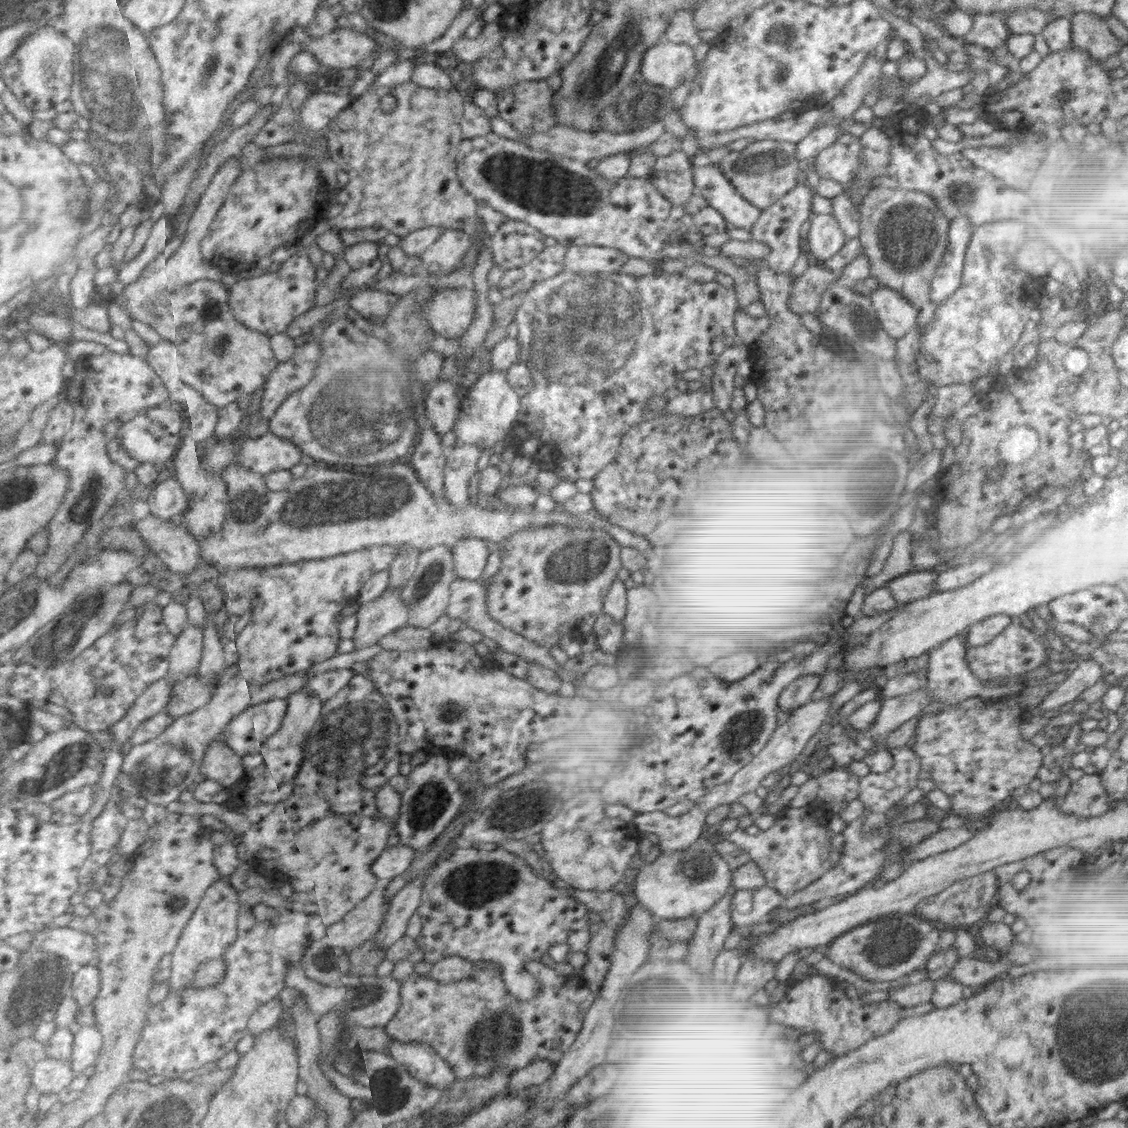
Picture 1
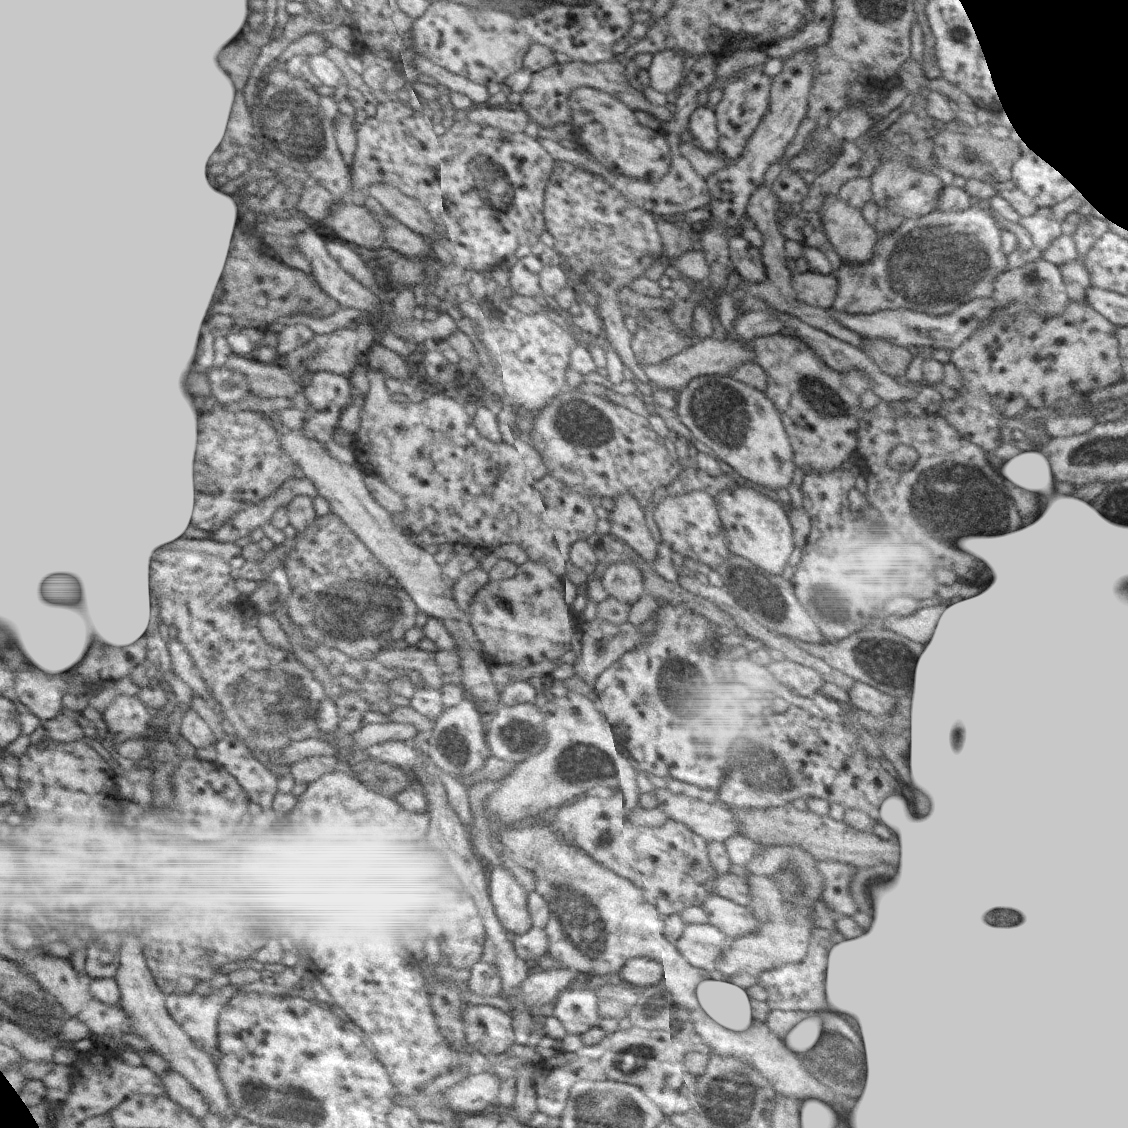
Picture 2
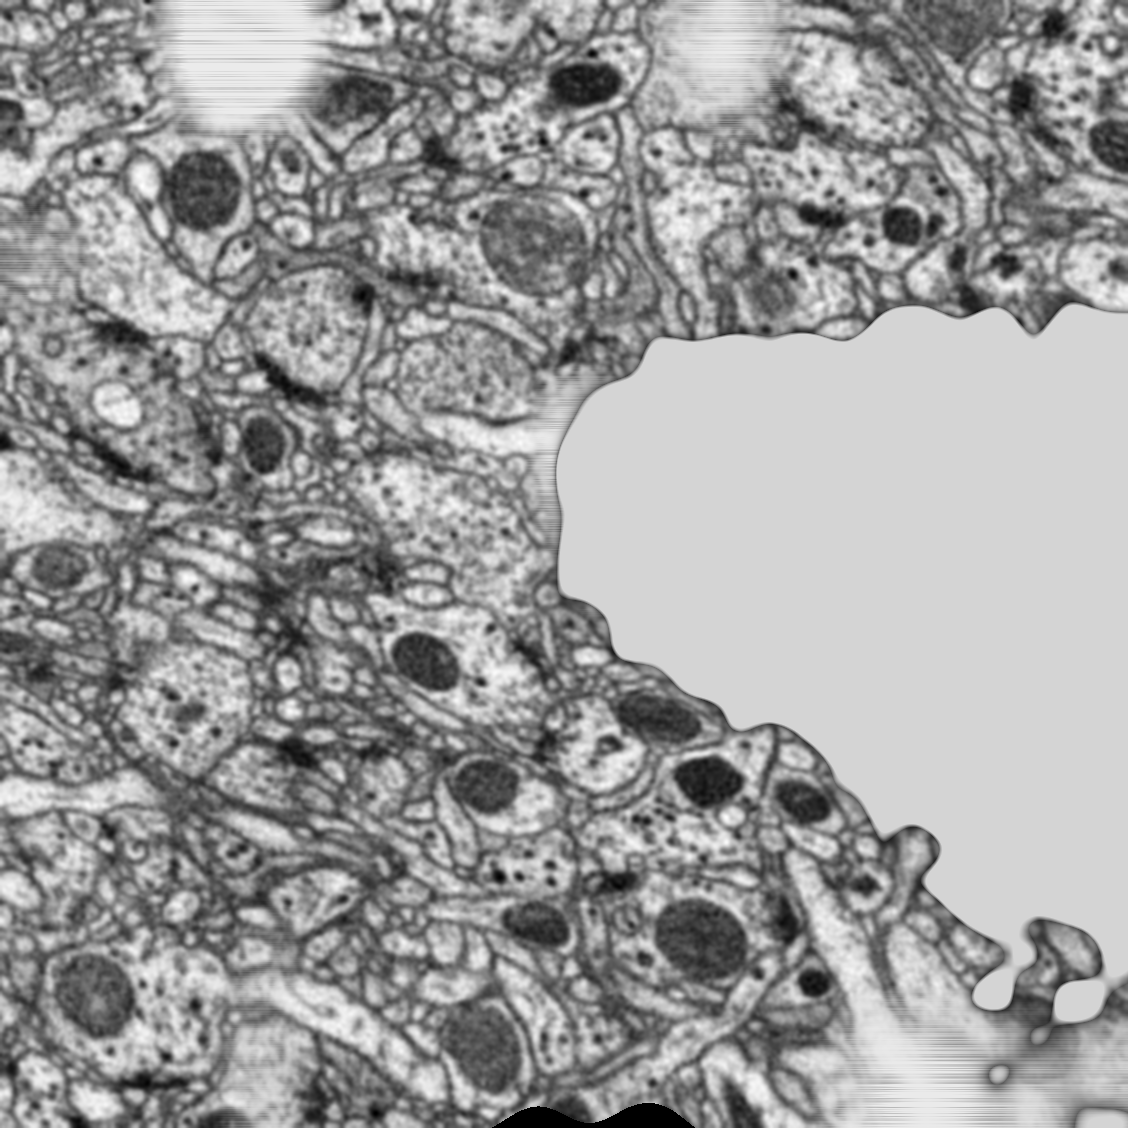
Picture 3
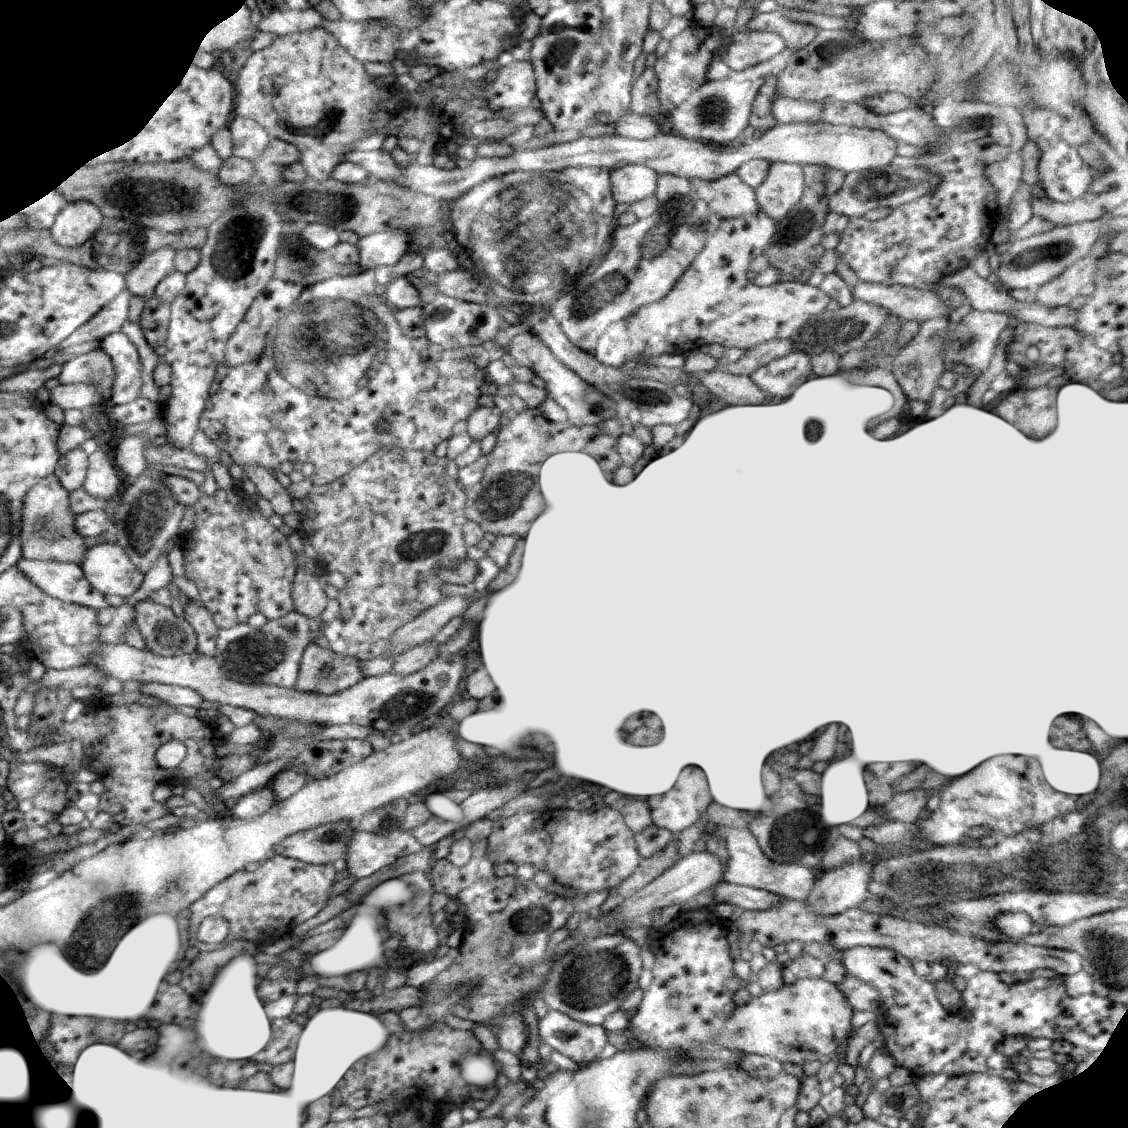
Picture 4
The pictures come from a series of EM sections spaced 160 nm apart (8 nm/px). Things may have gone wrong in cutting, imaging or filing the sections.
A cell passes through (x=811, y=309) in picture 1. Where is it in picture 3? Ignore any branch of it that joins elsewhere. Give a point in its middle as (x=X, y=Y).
(x=296, y=231)

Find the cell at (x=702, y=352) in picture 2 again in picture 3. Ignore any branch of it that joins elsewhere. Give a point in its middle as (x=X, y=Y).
(x=462, y=831)

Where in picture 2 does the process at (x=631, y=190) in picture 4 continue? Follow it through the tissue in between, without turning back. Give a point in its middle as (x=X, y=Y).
(x=509, y=898)

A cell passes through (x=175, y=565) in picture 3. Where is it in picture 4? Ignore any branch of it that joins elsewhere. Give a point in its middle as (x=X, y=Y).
(x=368, y=853)

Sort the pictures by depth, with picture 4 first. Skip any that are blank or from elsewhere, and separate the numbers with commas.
4, 1, 3, 2

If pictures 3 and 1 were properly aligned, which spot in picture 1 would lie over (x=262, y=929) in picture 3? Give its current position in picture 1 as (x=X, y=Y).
(x=933, y=982)

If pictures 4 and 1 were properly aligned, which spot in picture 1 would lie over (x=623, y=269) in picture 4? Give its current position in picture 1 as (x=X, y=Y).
(x=331, y=504)

